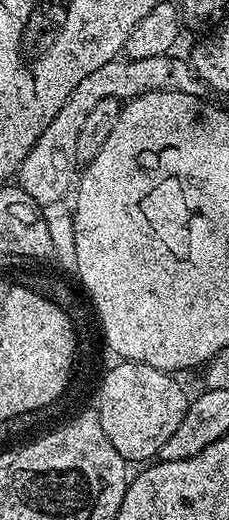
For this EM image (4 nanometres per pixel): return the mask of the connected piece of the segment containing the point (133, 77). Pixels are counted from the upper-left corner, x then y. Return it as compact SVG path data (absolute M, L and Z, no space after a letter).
M155 55L151 59L118 59L103 63L59 107L59 115L47 123L47 131L39 135L35 147L23 159L19 170L19 184L31 199L38 201L41 206L55 203L56 200L66 196L65 192L72 190L75 185L75 178L79 173L75 147L79 143L79 131L83 131L83 123L87 123L87 115L91 115L98 103L103 103L103 99L115 99L122 103L130 101L132 97L138 97L144 93L154 93L155 91L179 91L187 95L202 96L206 92L206 85L201 82L192 64L185 61L178 55Z

